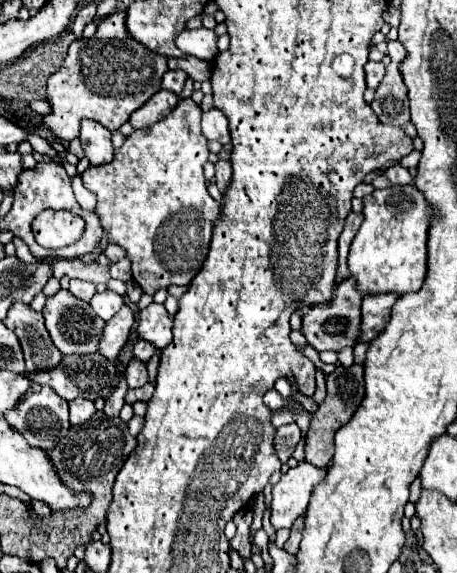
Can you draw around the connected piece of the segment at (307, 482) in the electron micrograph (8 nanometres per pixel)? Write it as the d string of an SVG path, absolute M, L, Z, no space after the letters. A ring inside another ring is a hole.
M299 462L273 486L273 514L271 524L275 530L291 528L293 522L307 512L311 490L323 480L325 468L317 468L309 462Z

